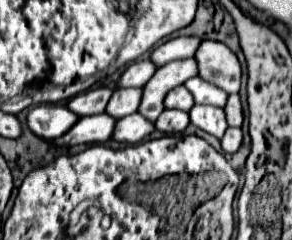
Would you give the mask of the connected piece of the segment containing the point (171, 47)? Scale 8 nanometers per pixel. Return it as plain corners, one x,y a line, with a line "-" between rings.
179,36
179,38
167,40
151,52
151,62
159,68
171,60
191,58
195,54
199,42
201,42
201,38
195,38
195,36

